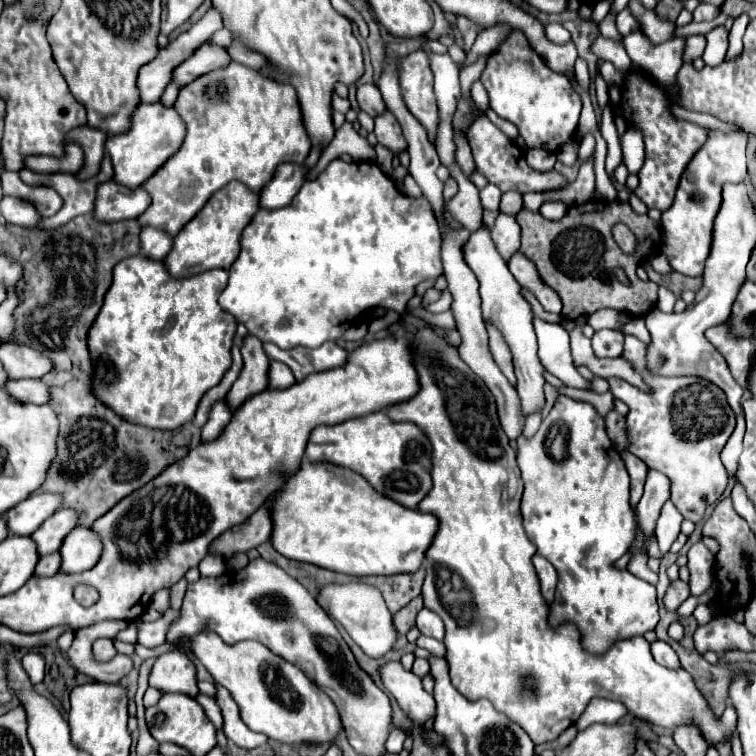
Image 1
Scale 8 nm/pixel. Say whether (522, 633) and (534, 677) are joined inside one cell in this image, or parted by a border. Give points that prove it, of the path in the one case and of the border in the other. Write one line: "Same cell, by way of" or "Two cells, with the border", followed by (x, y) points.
Same cell, by way of (536, 647)

